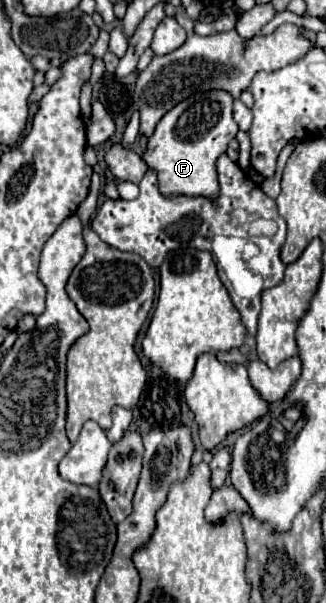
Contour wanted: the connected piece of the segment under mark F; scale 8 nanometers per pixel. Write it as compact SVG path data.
M227 91L193 93L161 117L149 137L143 159L149 169L157 171L163 195L215 197L219 191L215 161L227 151L231 135L235 137L237 131L239 127L233 121L233 97Z

